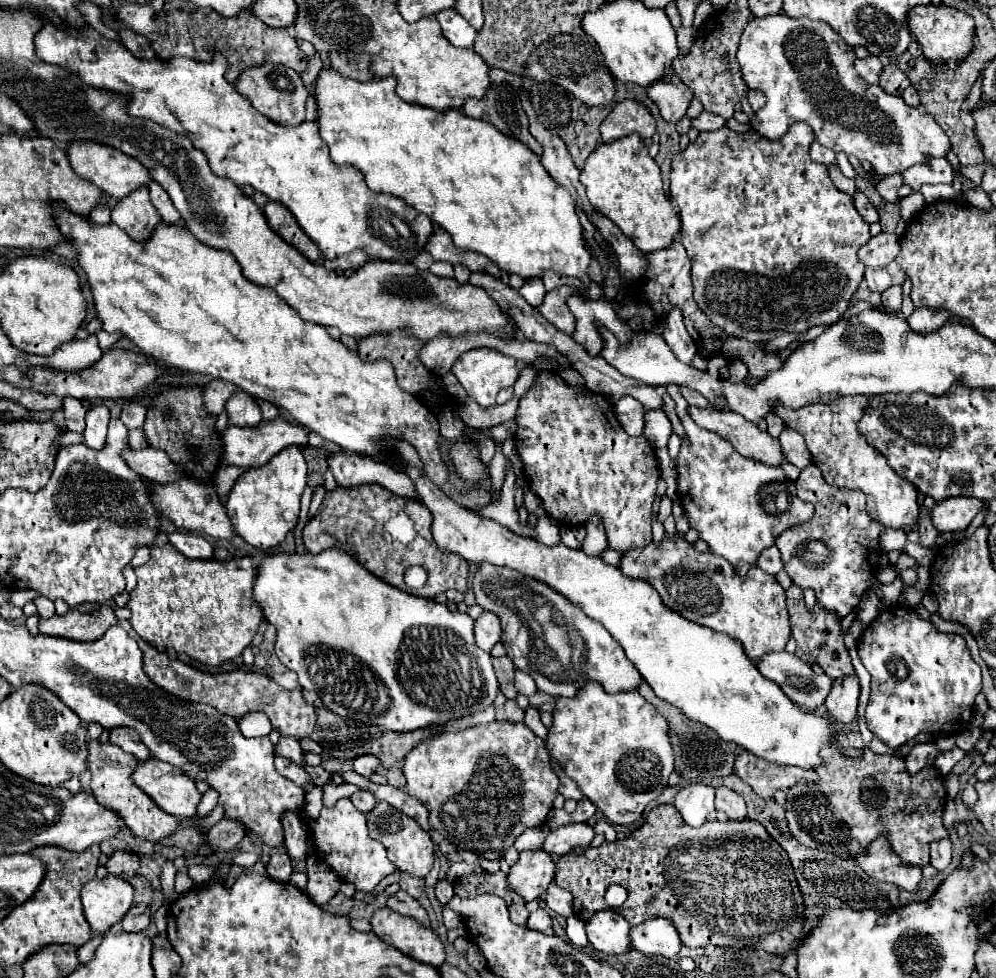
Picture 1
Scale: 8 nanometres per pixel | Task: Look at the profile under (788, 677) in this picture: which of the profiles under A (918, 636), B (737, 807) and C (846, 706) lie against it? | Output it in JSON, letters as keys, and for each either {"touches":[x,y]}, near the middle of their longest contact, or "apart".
{"A":"apart","B":"apart","C":{"touches":[829,691]}}

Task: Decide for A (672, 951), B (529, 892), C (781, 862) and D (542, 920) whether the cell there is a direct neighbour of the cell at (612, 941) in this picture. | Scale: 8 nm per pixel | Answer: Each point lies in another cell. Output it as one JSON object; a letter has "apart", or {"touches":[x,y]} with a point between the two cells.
{"A":{"touches":[630,937]},"B":"apart","C":{"touches":[624,917]},"D":"apart"}

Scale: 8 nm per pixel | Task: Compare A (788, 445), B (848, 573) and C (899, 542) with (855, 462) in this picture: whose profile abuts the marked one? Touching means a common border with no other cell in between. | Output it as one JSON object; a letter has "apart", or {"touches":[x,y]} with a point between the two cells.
{"A":{"touches":[803,441]},"B":{"touches":[867,512]},"C":{"touches":[896,528]}}

